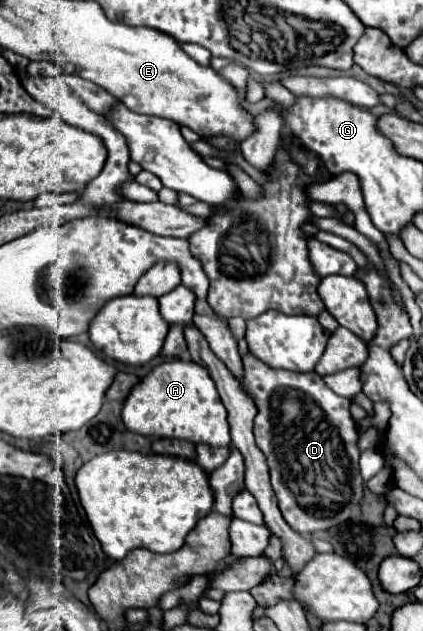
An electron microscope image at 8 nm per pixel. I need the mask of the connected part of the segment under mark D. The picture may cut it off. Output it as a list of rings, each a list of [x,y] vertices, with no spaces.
[[[250,352],[242,358],[244,362],[244,376],[242,376],[242,386],[246,388],[246,392],[252,396],[256,408],[258,408],[258,414],[256,414],[256,446],[262,450],[262,454],[266,456],[266,464],[270,468],[270,484],[272,484],[272,490],[278,498],[278,506],[280,506],[280,512],[284,516],[284,520],[290,524],[292,530],[296,530],[298,534],[312,534],[312,532],[318,532],[318,530],[328,530],[332,526],[338,526],[340,522],[346,522],[352,514],[352,508],[356,508],[364,496],[364,480],[360,476],[360,466],[358,466],[358,458],[360,458],[360,448],[358,448],[358,428],[356,428],[356,422],[352,420],[350,416],[350,400],[348,398],[342,398],[338,396],[336,392],[332,392],[326,382],[322,380],[320,374],[316,372],[290,372],[290,370],[274,370],[274,368],[268,368],[266,364],[262,364],[256,356],[252,356]]]

